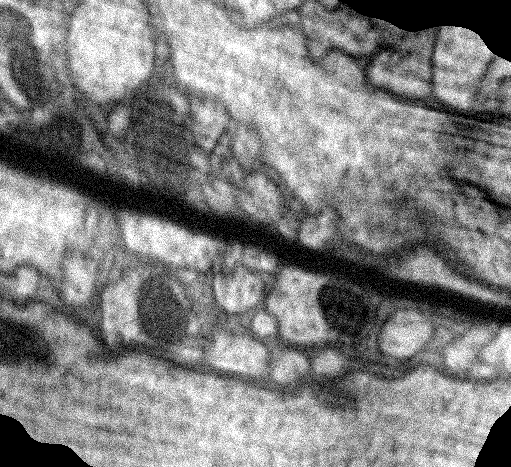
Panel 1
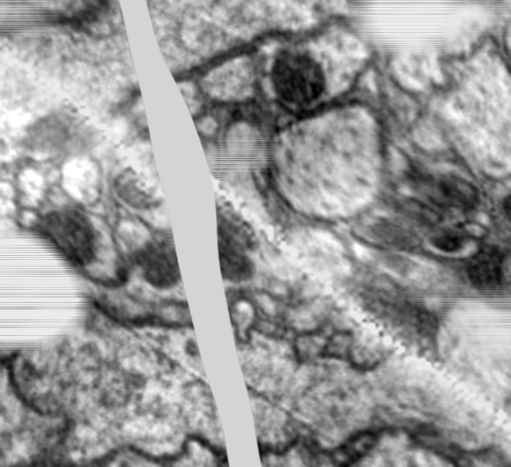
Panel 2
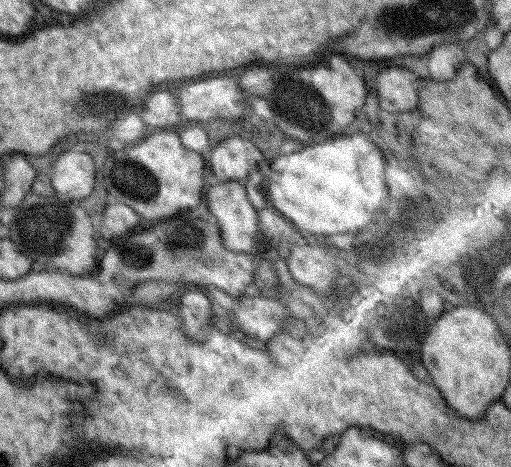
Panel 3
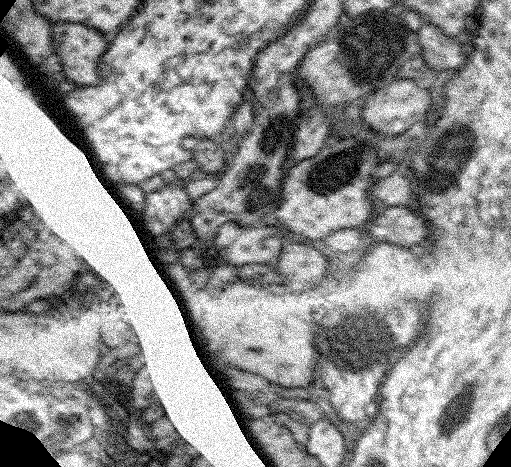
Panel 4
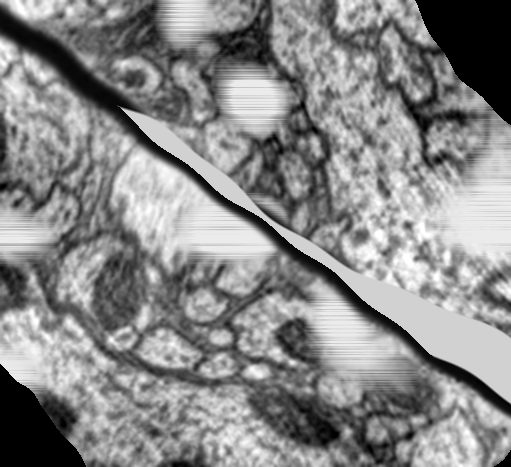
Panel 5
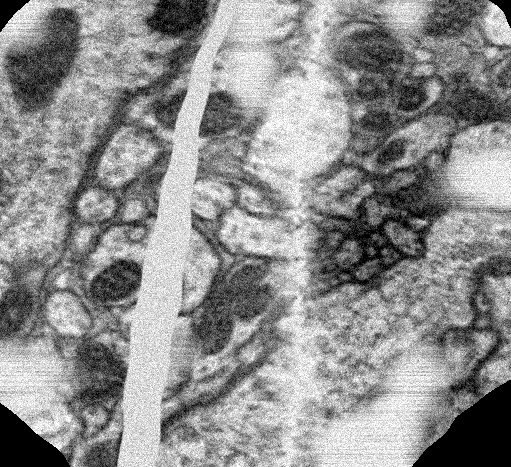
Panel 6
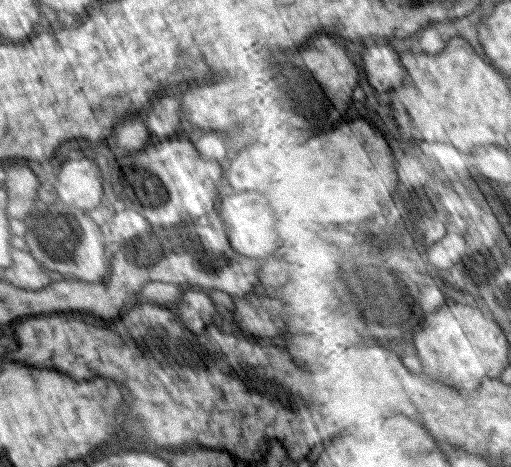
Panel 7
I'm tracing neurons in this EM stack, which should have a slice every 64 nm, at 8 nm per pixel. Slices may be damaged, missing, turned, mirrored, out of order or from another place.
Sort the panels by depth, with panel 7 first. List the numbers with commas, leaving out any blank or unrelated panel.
7, 1, 3, 4, 5, 2, 6

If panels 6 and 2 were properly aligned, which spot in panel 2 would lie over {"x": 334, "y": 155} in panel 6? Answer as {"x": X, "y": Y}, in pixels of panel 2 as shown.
{"x": 326, "y": 212}

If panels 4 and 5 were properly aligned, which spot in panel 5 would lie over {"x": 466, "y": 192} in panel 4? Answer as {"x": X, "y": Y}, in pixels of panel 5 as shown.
{"x": 235, "y": 416}

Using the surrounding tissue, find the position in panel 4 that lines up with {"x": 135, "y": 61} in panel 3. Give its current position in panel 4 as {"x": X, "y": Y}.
{"x": 471, "y": 224}

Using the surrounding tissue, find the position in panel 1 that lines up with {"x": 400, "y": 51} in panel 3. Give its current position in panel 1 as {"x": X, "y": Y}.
{"x": 54, "y": 317}

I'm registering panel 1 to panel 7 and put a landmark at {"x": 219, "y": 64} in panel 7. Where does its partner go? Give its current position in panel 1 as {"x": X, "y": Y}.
{"x": 219, "y": 384}

